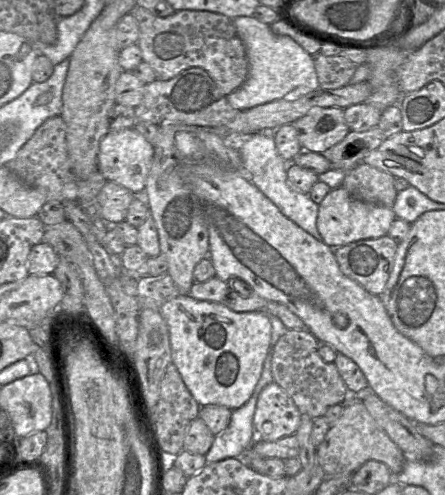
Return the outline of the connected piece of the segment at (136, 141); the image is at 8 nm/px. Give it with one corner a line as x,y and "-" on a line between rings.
132,128
109,131
100,141
98,150
98,170
109,182
115,182
139,194
145,189
154,157
154,146
137,130

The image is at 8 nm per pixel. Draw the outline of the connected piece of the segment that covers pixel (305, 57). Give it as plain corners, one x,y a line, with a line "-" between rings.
254,16
235,17
233,24
246,49
248,76
241,87
227,96
231,107
245,111
261,104
295,96
299,92
310,92
319,88
312,55
290,36
274,34
270,25

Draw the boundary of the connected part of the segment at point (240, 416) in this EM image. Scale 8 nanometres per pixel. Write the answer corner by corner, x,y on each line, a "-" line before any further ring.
269,346
260,379
252,396
241,407
232,411
228,426
214,436
213,443
205,454
207,464
230,457
238,457
256,440
257,432
253,426
253,416
260,392
266,385
274,381
271,370
273,348
274,346

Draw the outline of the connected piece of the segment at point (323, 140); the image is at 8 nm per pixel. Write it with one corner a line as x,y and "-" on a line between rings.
315,107
305,116
291,123
298,133
300,145
304,151
325,153
339,143
350,132
344,109
339,107

